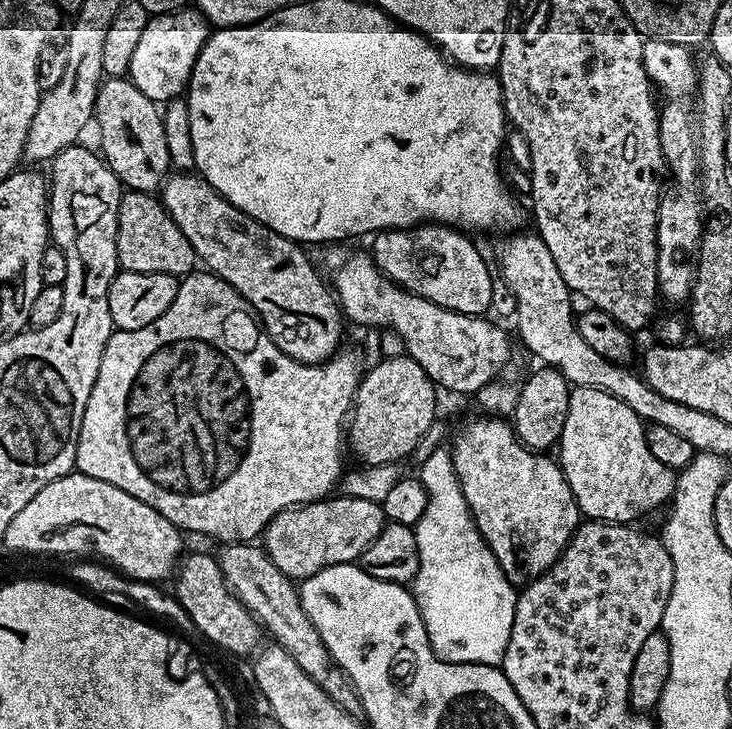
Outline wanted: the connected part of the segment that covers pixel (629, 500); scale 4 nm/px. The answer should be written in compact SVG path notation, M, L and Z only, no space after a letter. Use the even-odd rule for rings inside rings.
M573 387L569 391L568 413L558 441L558 463L574 494L576 505L587 519L631 525L639 516L644 516L655 508L663 509L671 501L672 494L676 491L677 473L662 466L662 462L658 462L658 458L650 454L650 446L644 437L645 431L645 421L614 394L598 388Z

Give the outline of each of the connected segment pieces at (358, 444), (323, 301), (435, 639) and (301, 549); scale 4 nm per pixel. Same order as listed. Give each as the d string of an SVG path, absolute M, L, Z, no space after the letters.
M407 354L398 358L384 358L380 364L363 373L360 389L350 413L346 440L365 465L395 464L420 448L422 438L430 430L430 422L438 419L436 412L437 385Z
M196 174L168 176L162 187L162 203L194 246L199 263L252 303L278 350L303 364L323 364L341 351L340 335L346 325L342 309L333 289L324 285L297 241L250 218Z
M441 446L423 457L424 465L418 471L422 486L426 486L428 501L426 514L414 525L418 542L418 574L411 581L410 591L416 600L416 609L422 614L426 626L428 644L441 660L449 664L495 664L503 665L504 651L510 642L510 630L514 626L517 589L506 578L498 558L482 538L474 522L472 512L468 509L462 486L456 477L452 453Z
M336 494L315 504L301 504L280 512L264 529L262 547L282 574L299 582L326 566L357 563L385 523L381 505L366 502L366 498Z

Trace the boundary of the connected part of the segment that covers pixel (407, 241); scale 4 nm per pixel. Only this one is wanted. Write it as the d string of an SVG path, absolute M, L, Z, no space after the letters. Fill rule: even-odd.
M417 224L415 228L394 228L379 233L370 249L370 255L388 279L408 292L426 298L446 310L467 316L484 316L491 309L491 278L486 262L478 254L475 243L467 240L463 231L443 224Z

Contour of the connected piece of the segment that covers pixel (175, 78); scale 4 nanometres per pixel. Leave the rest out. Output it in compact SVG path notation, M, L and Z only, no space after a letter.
M195 10L171 12L165 16L153 16L148 21L142 39L130 58L128 76L134 86L155 102L167 102L185 95L188 80L192 77L194 62L210 35L210 25Z

